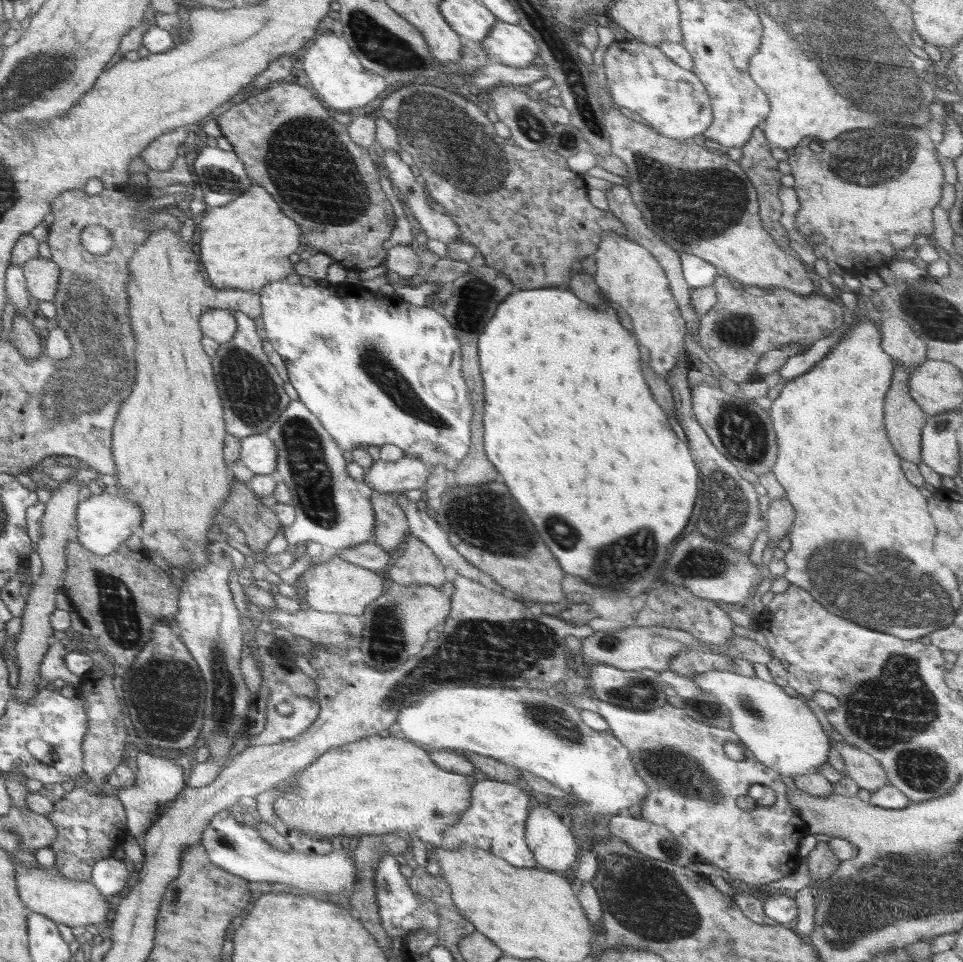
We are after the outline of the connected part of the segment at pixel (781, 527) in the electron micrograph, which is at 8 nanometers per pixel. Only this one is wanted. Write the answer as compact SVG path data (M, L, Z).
M786 498L772 499L768 510L766 510L765 518L768 522L766 531L768 532L770 547L774 550L793 525L794 510Z

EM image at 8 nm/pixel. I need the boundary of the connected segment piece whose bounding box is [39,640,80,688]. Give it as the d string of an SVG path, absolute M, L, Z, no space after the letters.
M55 640L52 643L39 671L41 677L51 683L63 683L75 688L80 683L80 677L72 674L66 666L65 656L68 652L65 649L65 643L66 641L62 640Z

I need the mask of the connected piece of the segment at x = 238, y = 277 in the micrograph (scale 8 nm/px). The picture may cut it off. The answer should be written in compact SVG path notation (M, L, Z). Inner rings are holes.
M254 183L250 188L235 198L236 202L230 202L228 206L217 206L208 208L198 219L198 224L202 228L202 256L204 270L208 270L210 282L217 289L240 289L254 290L260 293L260 289L270 282L278 282L286 279L293 271L293 264L289 260L290 254L295 254L296 249L301 244L298 240L301 236L300 227L291 218L286 218L280 210L278 204L274 202L270 193L260 185Z

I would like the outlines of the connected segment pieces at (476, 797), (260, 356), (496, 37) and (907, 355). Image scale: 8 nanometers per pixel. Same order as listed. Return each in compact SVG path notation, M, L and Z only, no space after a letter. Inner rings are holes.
M487 779L470 787L471 803L460 820L443 834L443 847L454 850L464 843L486 850L518 868L538 867L525 841L525 822L532 807L533 795L517 785Z
M238 311L234 313L237 322L235 336L231 341L219 345L212 366L223 404L227 434L243 439L265 433L287 407L290 397L284 391L284 382L263 351L263 340L256 333L254 320Z
M498 21L481 43L492 59L508 67L527 67L539 55L536 40L518 24Z
M893 316L884 317L880 328L882 350L908 373L914 373L916 367L926 360L926 343L918 338L907 322Z

